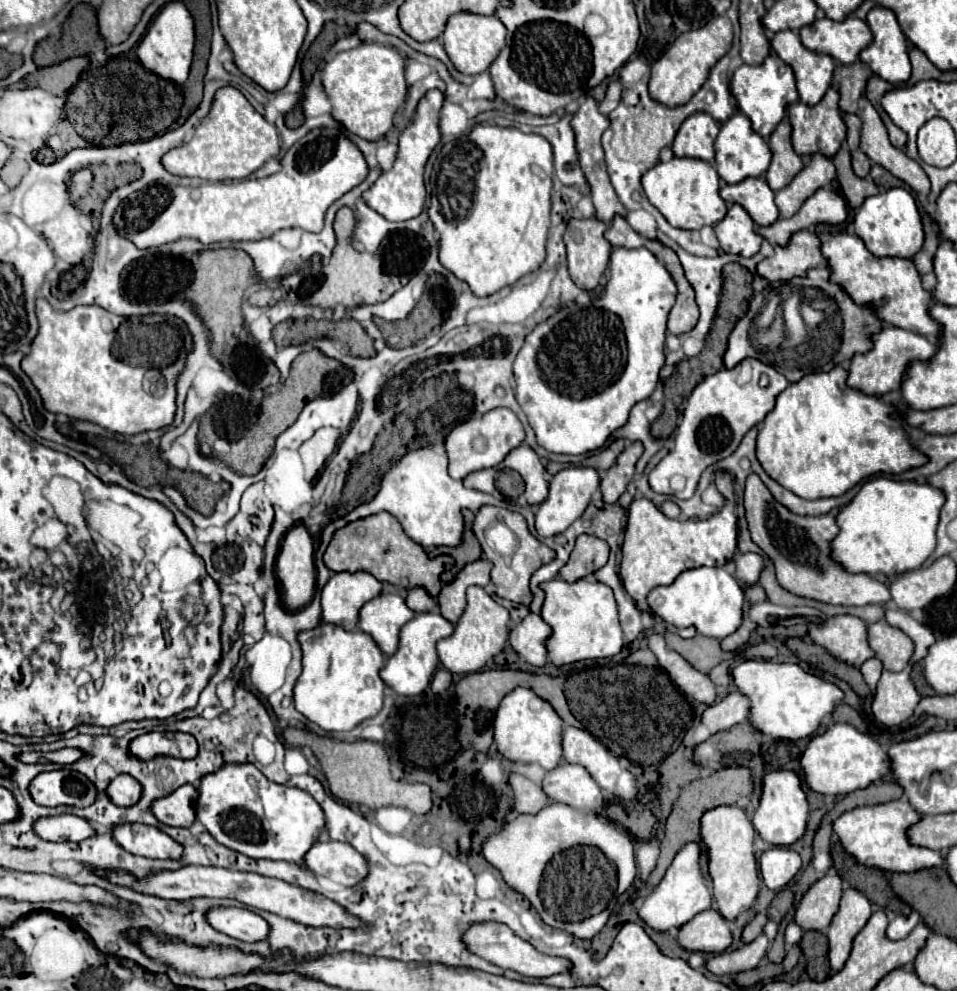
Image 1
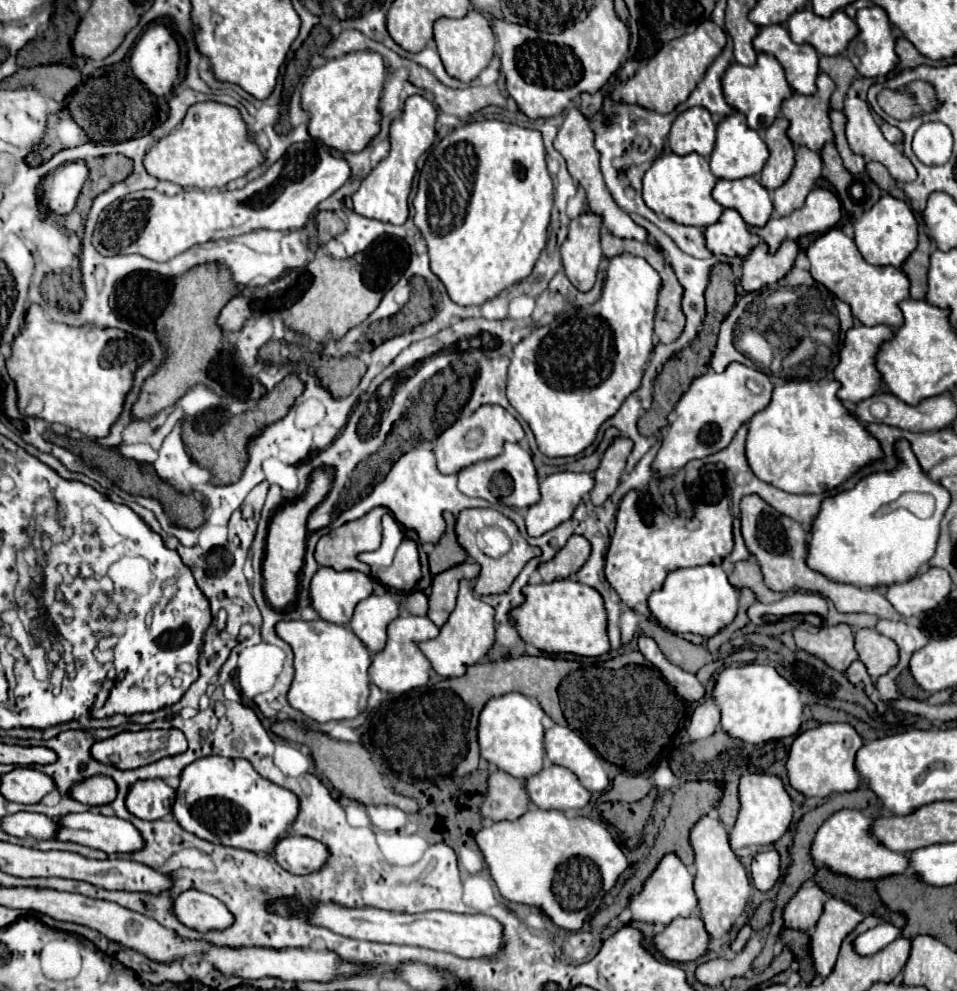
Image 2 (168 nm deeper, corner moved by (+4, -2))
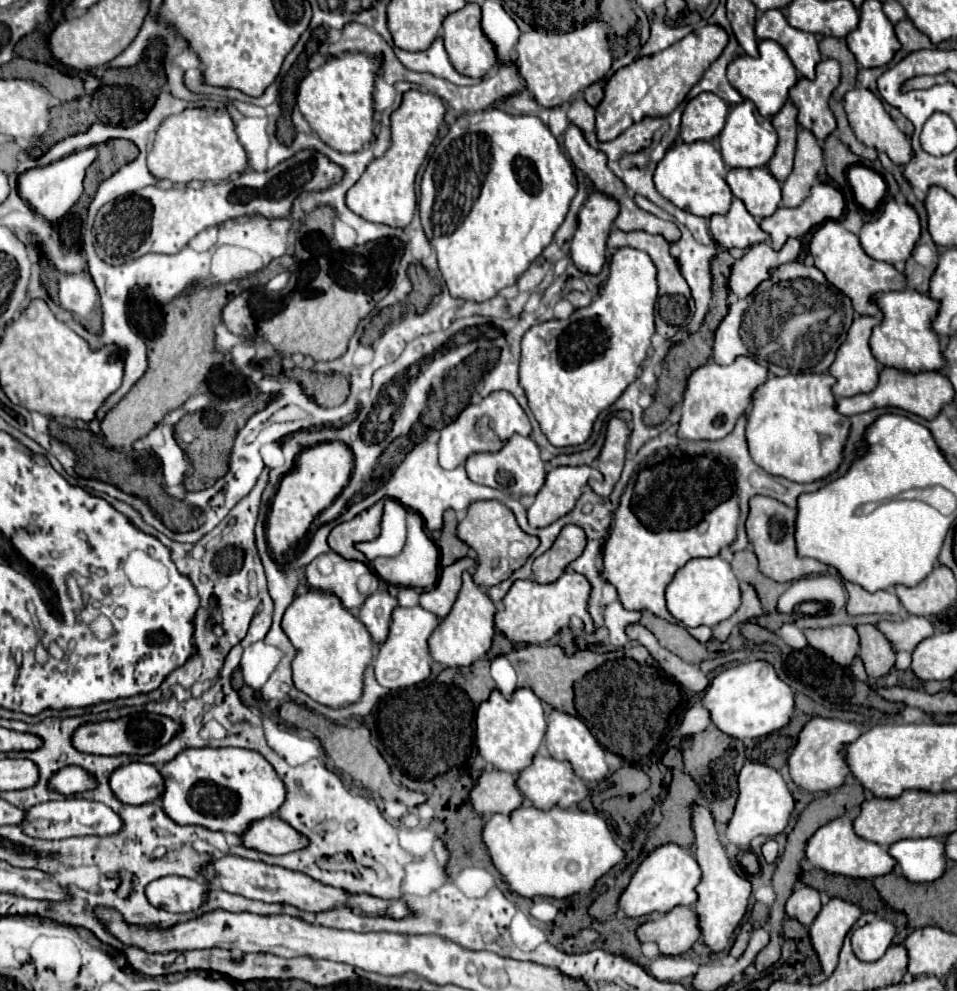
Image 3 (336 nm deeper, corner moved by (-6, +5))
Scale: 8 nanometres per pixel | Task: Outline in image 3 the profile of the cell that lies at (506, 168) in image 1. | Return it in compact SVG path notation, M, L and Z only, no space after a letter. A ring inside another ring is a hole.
M498 108L460 116L450 126L450 132L438 142L438 146L436 146L436 150L434 150L434 154L432 154L426 170L424 170L422 184L420 184L420 220L422 220L424 232L426 232L432 248L438 254L438 268L442 272L442 278L446 280L446 286L448 286L452 298L484 302L484 300L494 298L502 288L514 284L528 270L528 266L542 254L542 250L552 242L554 232L564 222L564 216L568 212L568 206L570 206L574 194L576 194L574 168L572 168L570 160L562 154L556 138L550 134L548 126L544 126L538 116L512 116L512 114L506 114Z

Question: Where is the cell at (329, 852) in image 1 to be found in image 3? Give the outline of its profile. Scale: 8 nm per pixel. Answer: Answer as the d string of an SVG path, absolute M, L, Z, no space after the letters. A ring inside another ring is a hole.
M268 816L248 828L248 832L242 836L242 844L266 854L290 854L298 848L306 848L310 840L306 840L306 836L290 828L290 824L278 816Z

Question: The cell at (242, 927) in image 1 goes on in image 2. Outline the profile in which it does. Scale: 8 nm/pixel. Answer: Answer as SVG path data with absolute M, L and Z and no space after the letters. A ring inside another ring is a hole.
M188 889L174 899L174 915L176 919L192 929L210 931L210 929L224 929L232 923L232 913L220 903L216 897Z

